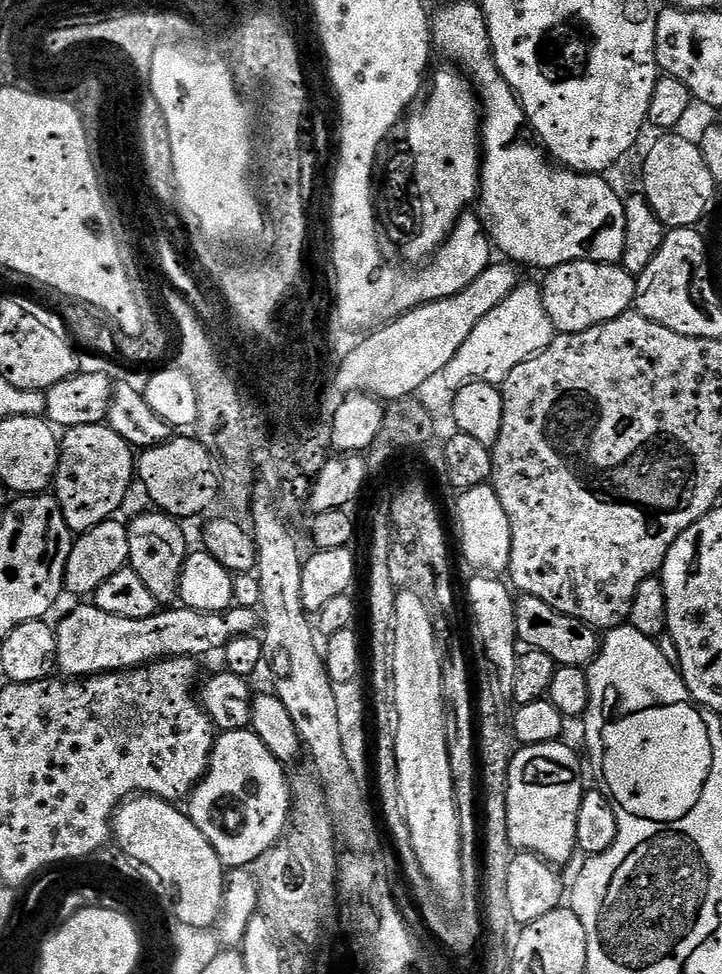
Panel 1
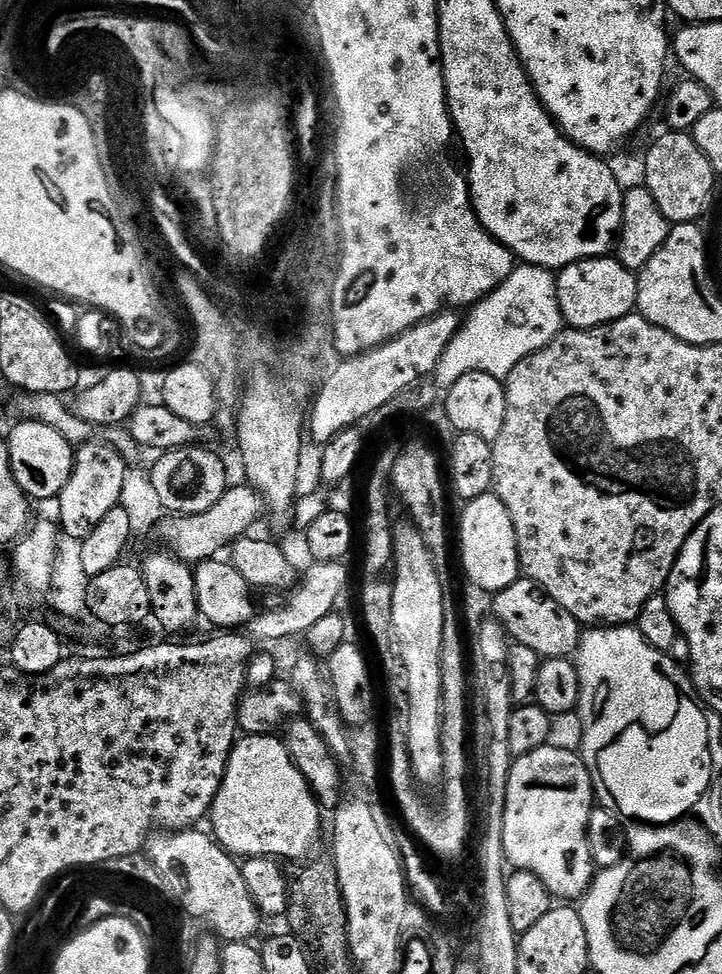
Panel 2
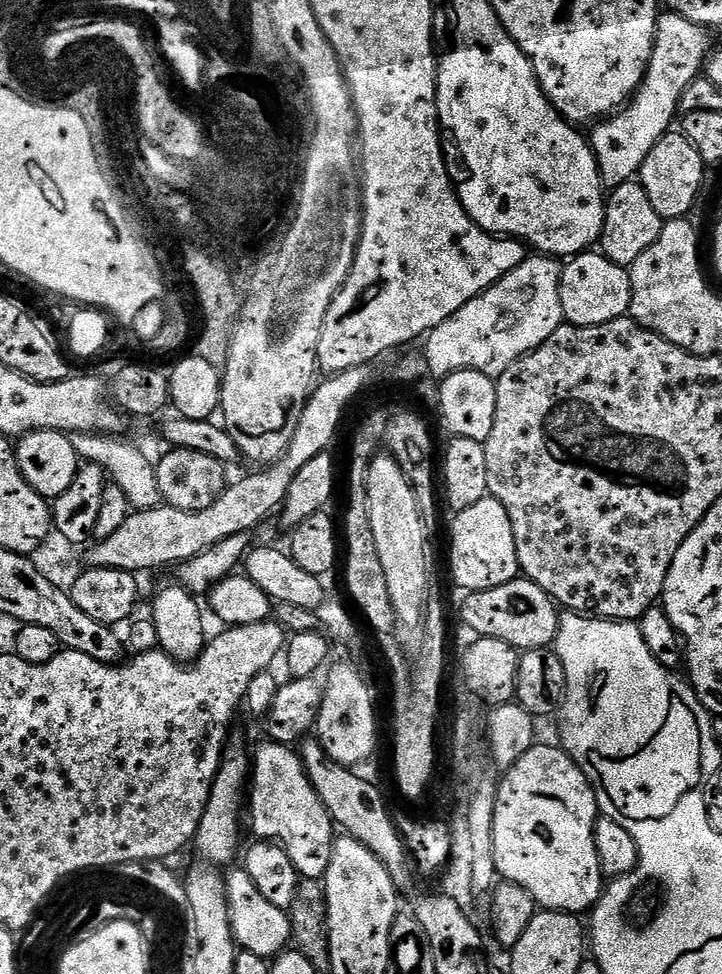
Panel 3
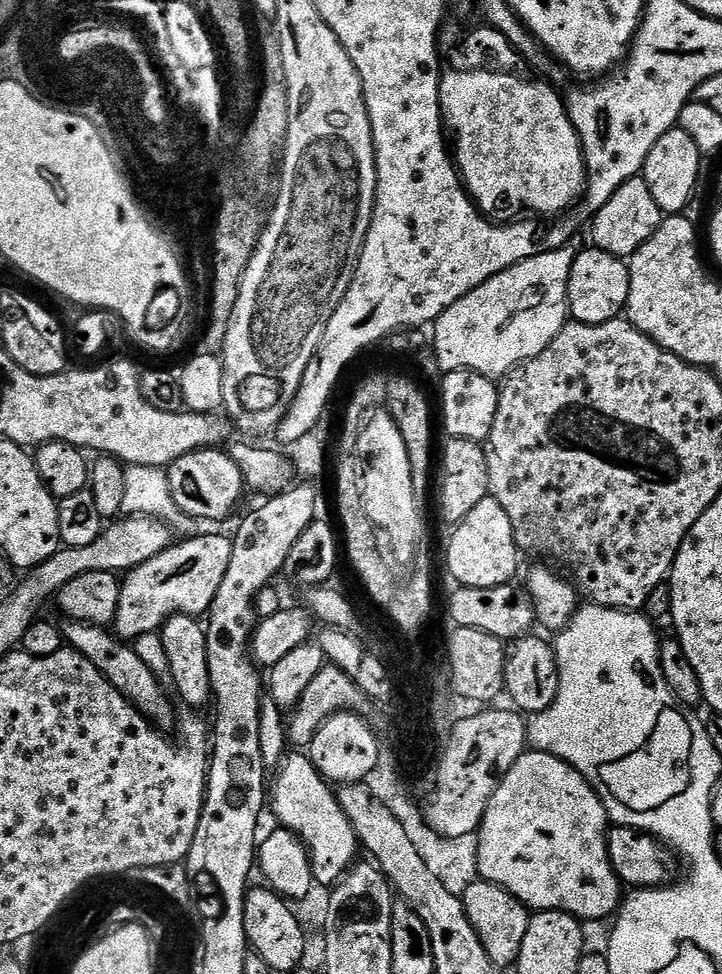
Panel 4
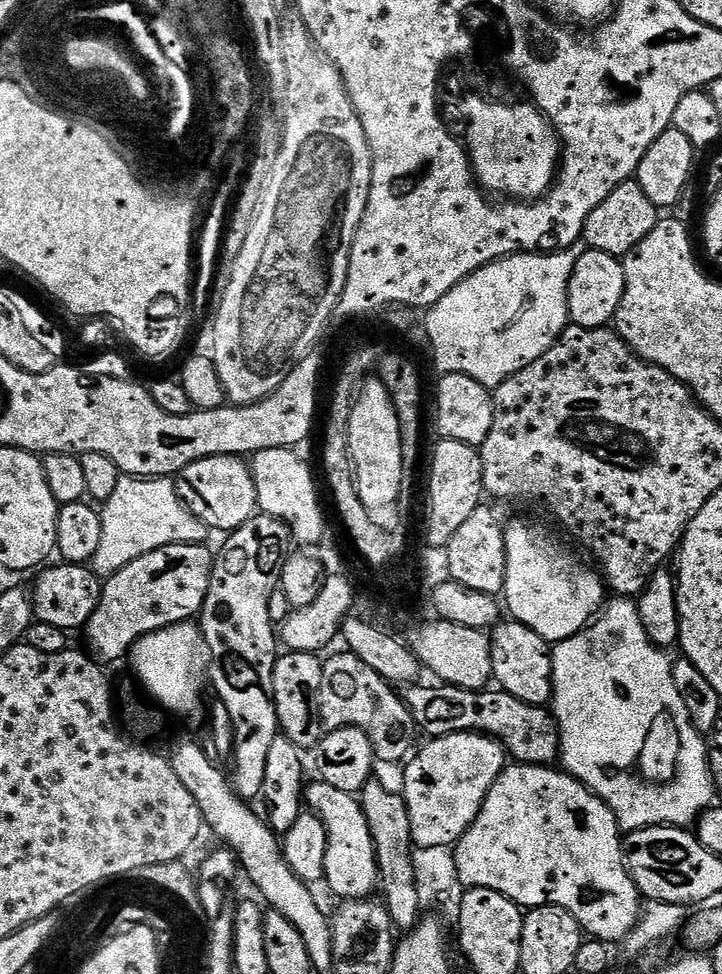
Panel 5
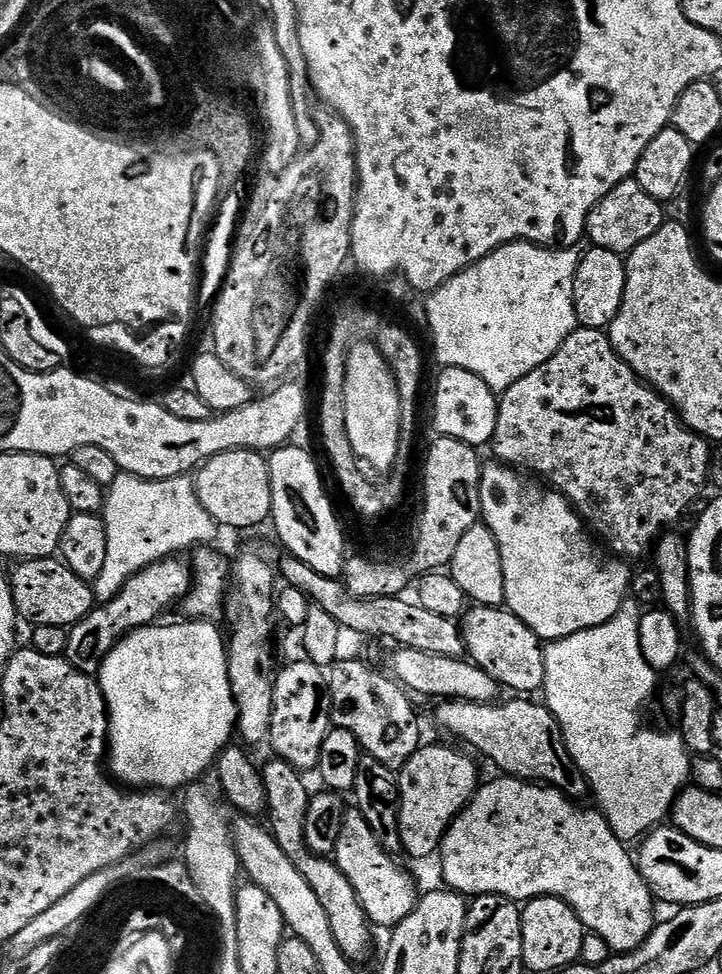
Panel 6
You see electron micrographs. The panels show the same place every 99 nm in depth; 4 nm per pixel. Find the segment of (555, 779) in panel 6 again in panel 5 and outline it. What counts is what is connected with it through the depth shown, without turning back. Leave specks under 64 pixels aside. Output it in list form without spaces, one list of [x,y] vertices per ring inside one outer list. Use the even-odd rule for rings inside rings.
[[[441,683],[440,688],[420,688],[421,686],[408,686],[404,691],[408,693],[407,703],[412,700],[412,705],[407,707],[410,714],[416,712],[412,719],[417,728],[424,724],[419,730],[425,737],[435,738],[437,736],[449,736],[455,732],[483,732],[504,745],[504,751],[517,764],[543,764],[552,766],[557,763],[560,755],[560,733],[556,727],[555,719],[547,707],[538,704],[527,704],[518,698],[514,698],[509,692],[503,690],[481,690],[471,692],[465,688],[455,688],[452,684]]]

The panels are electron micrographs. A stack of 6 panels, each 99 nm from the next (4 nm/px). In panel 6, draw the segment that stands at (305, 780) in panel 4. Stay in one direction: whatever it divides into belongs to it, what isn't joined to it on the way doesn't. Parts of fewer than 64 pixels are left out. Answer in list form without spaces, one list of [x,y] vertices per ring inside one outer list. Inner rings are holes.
[[[345,811],[344,825],[336,843],[334,859],[342,874],[350,878],[350,886],[354,886],[354,894],[358,894],[358,902],[368,915],[369,924],[377,929],[392,930],[414,910],[418,891],[411,871],[404,869],[403,872],[396,865],[397,857],[379,845],[378,838],[374,836],[374,831],[367,825],[361,812]]]

